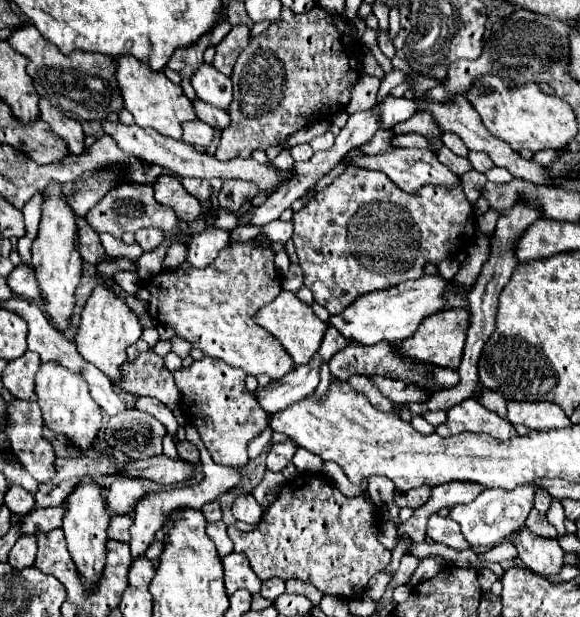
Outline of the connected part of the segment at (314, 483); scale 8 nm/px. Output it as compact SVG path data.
M297 474L279 488L277 498L269 504L255 530L239 532L235 526L231 526L229 536L233 538L235 552L249 558L253 572L261 580L299 578L317 586L323 594L355 598L365 592L367 582L391 560L391 552L377 540L379 516L375 518L373 508L373 502L363 494L355 498L343 496L323 474Z

